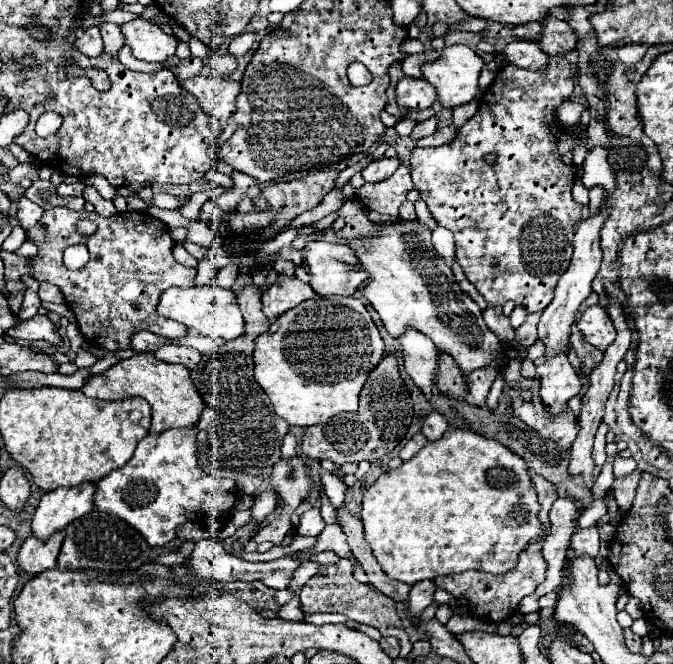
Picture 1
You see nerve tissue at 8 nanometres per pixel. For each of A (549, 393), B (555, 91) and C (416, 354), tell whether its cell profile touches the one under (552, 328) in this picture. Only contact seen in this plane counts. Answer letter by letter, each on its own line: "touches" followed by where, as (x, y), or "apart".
A: touches (555, 353)
B: touches (567, 265)
C: apart

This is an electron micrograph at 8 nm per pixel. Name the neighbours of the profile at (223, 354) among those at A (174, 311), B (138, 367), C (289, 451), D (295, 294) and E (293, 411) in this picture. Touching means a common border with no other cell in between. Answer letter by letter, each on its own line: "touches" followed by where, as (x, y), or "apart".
A: touches (243, 320)
B: touches (196, 388)
C: touches (281, 445)
D: touches (263, 311)
E: touches (259, 384)

